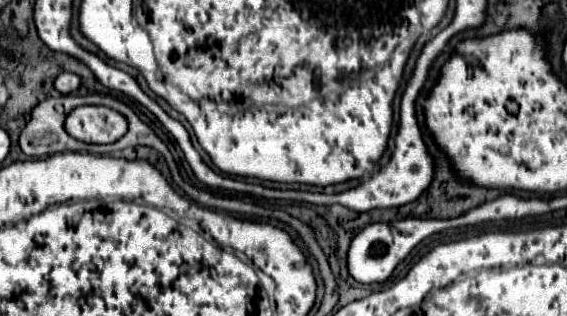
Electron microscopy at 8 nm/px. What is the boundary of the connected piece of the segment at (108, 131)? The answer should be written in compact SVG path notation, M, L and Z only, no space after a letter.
M85 105L67 115L65 131L85 143L115 143L125 135L127 119L109 107Z

